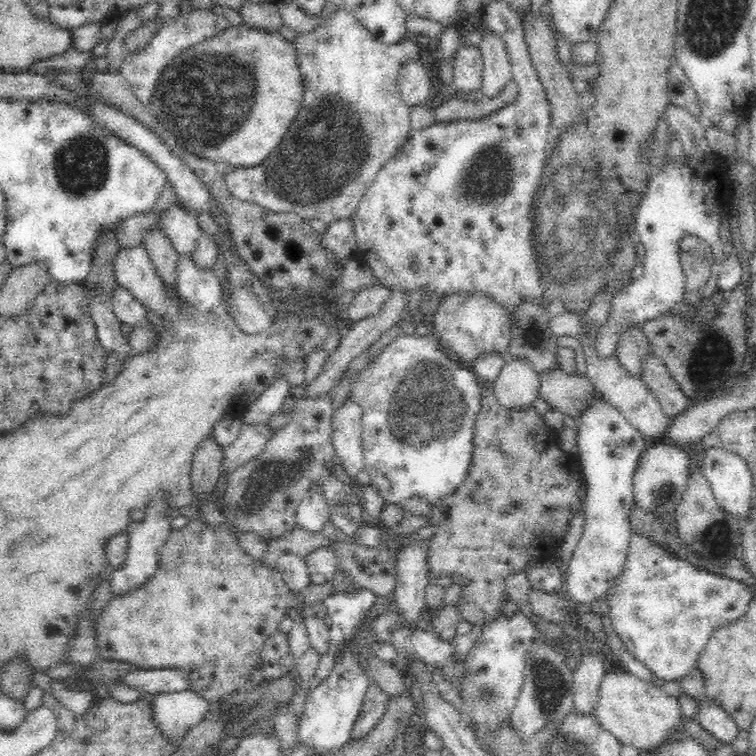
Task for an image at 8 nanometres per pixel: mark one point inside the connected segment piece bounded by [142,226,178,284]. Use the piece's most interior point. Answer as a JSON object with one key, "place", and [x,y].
{"place":[163,255]}

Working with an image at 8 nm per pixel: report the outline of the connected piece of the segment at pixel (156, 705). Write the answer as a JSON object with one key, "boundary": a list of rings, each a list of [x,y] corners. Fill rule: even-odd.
{"boundary":[[[166,690],[152,698],[150,722],[168,742],[180,744],[186,730],[200,724],[210,708],[210,702],[190,690]]]}

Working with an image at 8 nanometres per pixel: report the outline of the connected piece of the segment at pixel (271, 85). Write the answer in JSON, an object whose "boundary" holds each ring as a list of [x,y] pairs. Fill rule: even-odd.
{"boundary":[[[244,24],[202,38],[174,56],[172,62],[160,70],[156,84],[152,86],[148,110],[152,110],[156,122],[172,134],[172,146],[176,146],[176,150],[208,160],[222,170],[244,170],[258,166],[272,154],[272,150],[276,150],[298,110],[300,94],[294,48],[280,36],[280,32],[264,32]]]}

